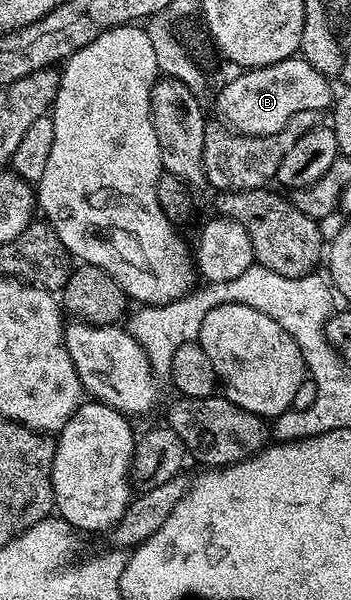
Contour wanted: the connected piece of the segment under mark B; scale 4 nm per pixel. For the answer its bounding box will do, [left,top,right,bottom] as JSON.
[217,55,335,136]

